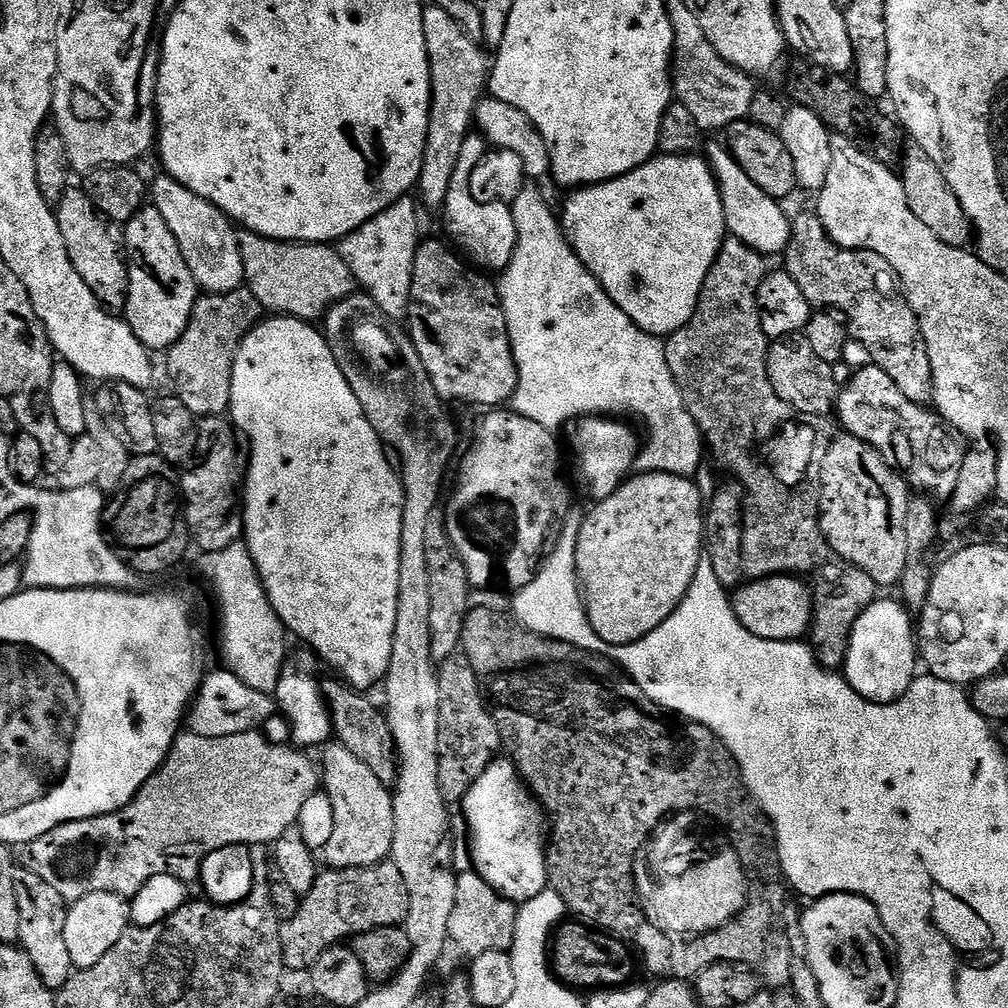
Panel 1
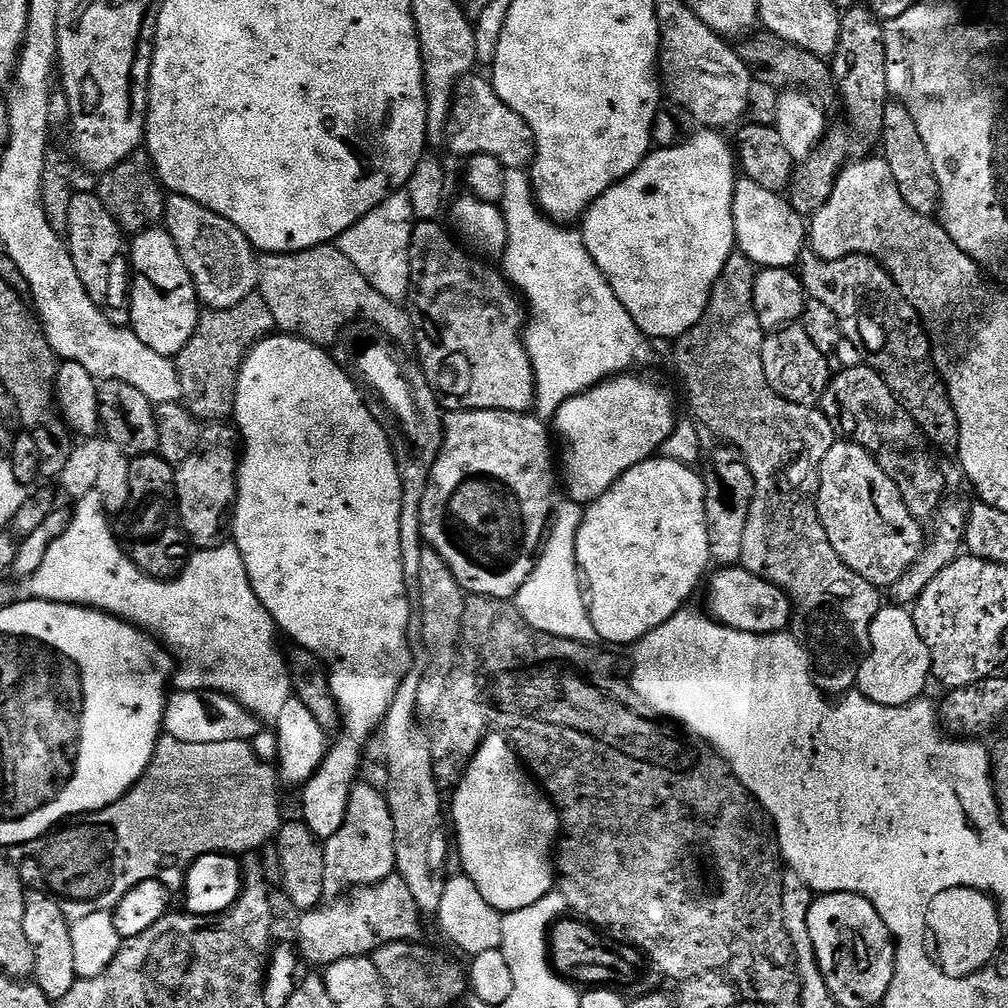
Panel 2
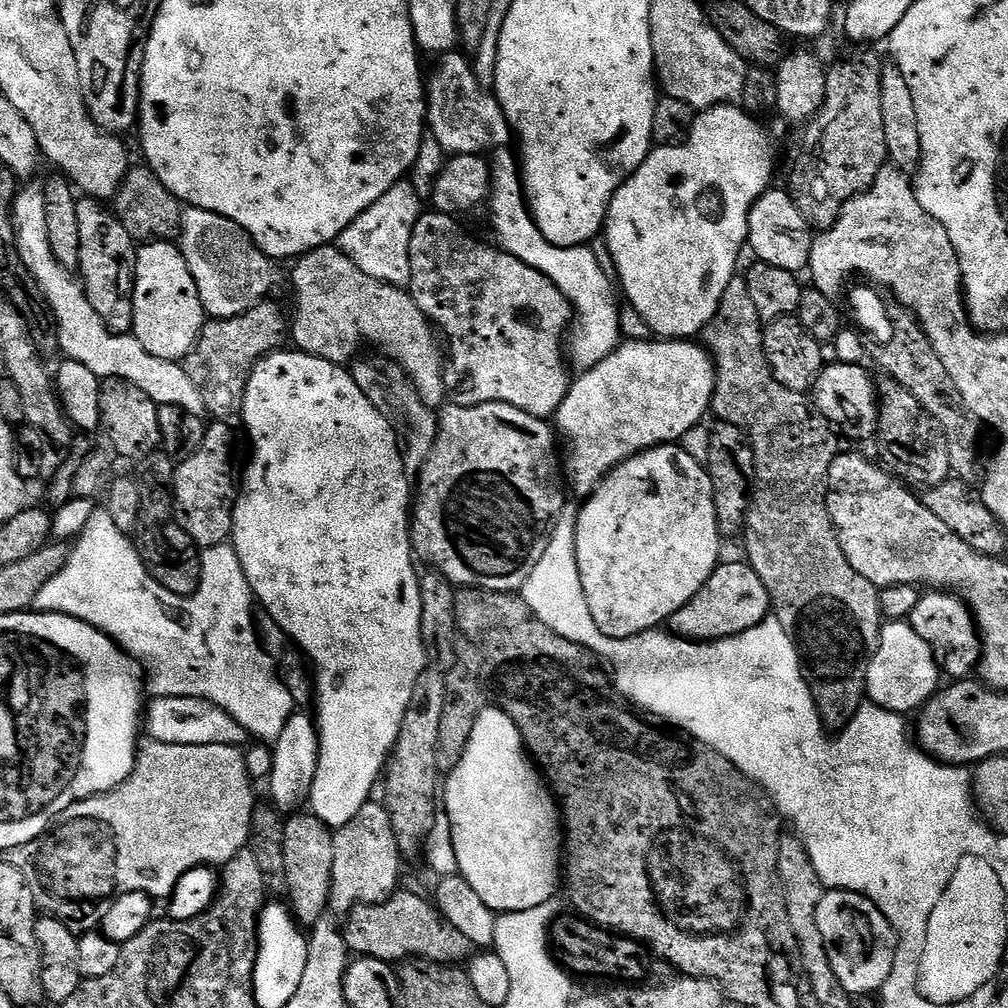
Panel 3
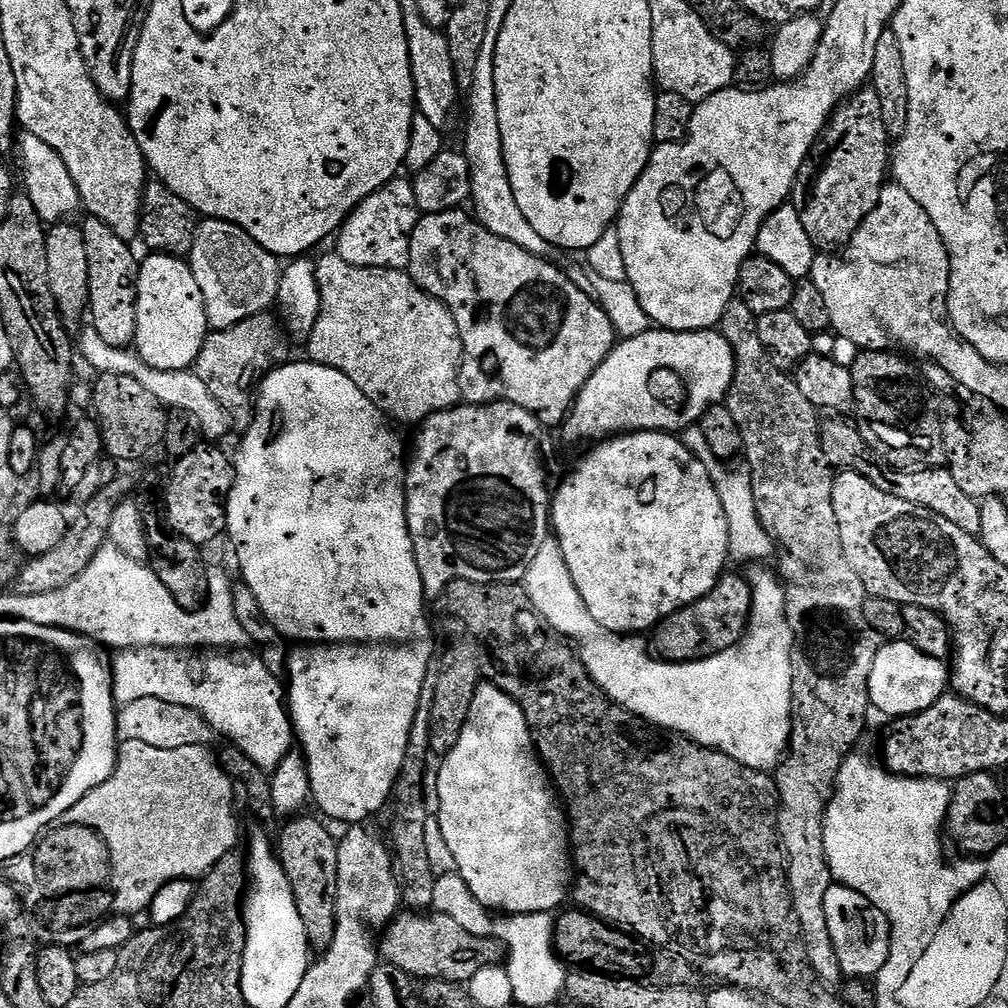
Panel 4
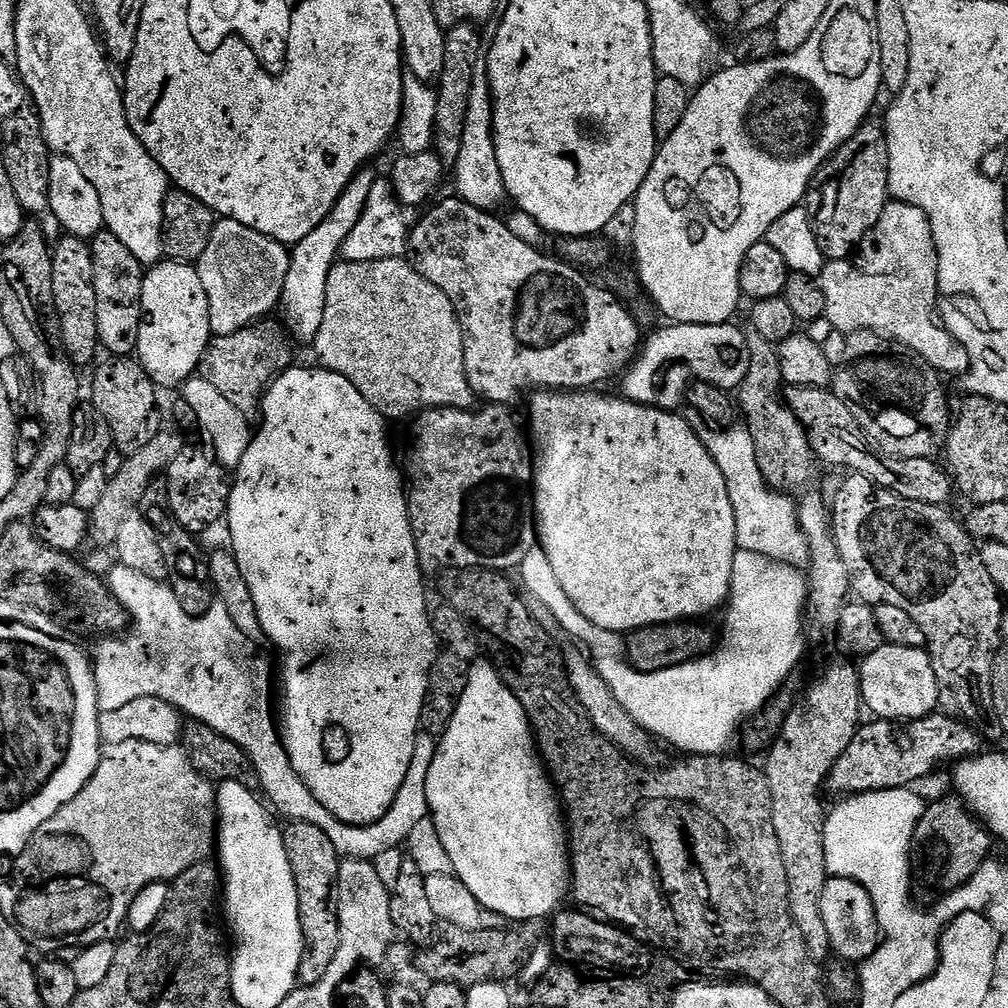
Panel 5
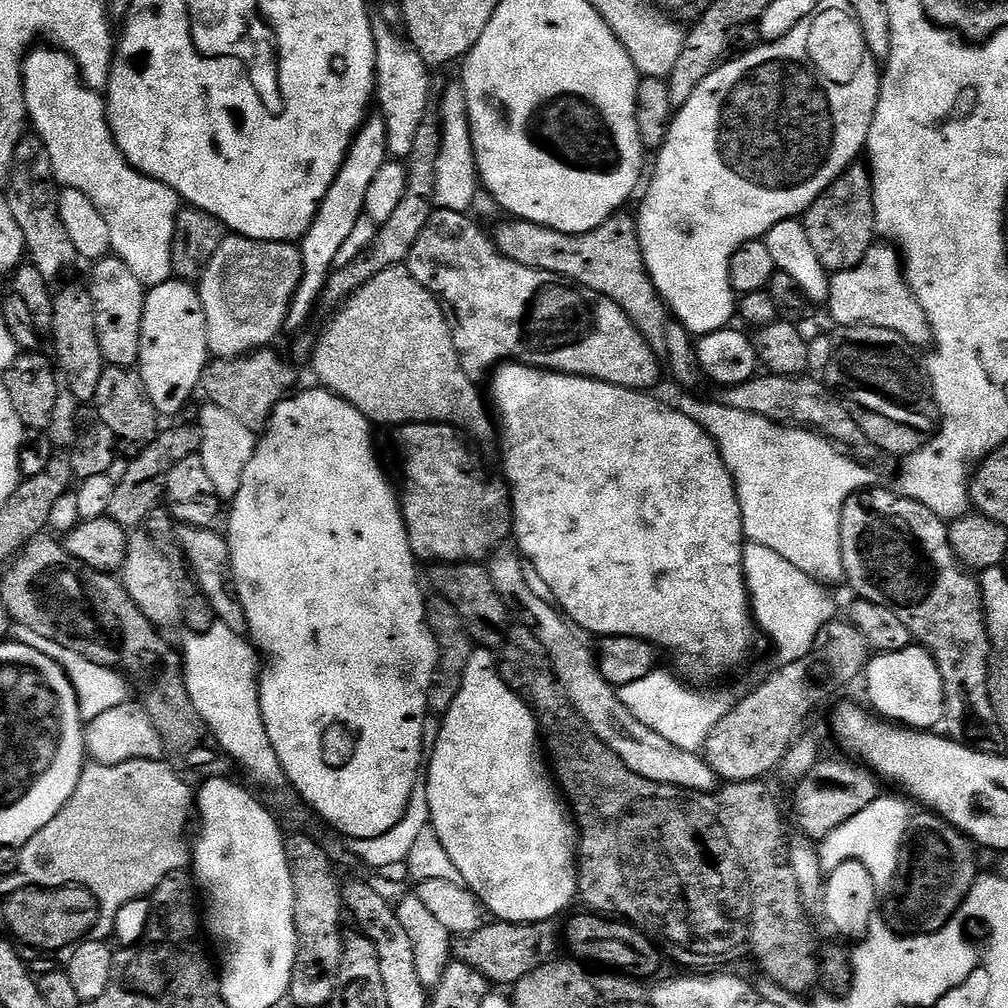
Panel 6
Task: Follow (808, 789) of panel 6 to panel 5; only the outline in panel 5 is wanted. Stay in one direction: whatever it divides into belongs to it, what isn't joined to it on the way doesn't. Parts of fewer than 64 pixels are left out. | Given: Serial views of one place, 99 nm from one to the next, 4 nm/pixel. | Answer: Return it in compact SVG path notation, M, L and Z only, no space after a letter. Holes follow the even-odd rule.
M933 714L924 716L921 720L905 720L903 722L876 718L871 722L873 724L861 723L850 746L846 746L846 750L842 750L842 758L838 758L838 762L834 762L834 766L830 770L826 788L827 791L837 792L837 797L861 796L864 792L885 792L891 788L912 788L919 780L926 779L935 768L940 768L943 764L955 765L981 751L982 740L978 733L963 724L961 720L954 719L953 716Z

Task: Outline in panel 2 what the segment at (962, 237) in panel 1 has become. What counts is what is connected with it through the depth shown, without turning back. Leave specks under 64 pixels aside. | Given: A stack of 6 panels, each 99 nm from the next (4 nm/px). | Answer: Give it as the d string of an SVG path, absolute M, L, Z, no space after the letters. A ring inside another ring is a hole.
M889 102L884 108L884 131L882 133L882 159L887 162L890 174L894 174L894 182L898 186L898 194L910 210L923 216L932 216L937 211L940 198L940 187L934 174L934 162L922 142L922 134L918 134L918 126L914 126L914 118L910 118L910 110L899 102Z

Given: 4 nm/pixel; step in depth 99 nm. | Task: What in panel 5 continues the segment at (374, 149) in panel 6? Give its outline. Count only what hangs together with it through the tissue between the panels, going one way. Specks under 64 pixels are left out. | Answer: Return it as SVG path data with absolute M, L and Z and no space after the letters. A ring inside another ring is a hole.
M361 170L342 190L342 194L326 218L302 242L298 242L290 252L290 270L286 274L286 286L282 286L279 315L284 315L282 327L297 345L315 345L318 326L322 326L322 314L326 310L326 286L332 265L337 263L342 242L350 235L350 230L358 223L362 210L370 196L370 190L377 184L377 177L372 177L368 170Z

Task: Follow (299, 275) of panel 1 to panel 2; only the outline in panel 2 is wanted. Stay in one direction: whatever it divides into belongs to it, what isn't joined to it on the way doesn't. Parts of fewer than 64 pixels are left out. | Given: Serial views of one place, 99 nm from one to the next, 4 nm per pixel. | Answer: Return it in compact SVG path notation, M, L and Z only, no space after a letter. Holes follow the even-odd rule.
M323 244L301 252L270 252L261 255L258 260L260 282L258 294L270 306L270 314L274 314L274 322L281 333L289 336L301 336L312 344L321 346L335 345L345 328L361 320L376 325L381 333L393 336L396 340L408 340L412 331L412 318L407 311L403 312L401 305L394 300L388 300L362 274L358 274L358 266L342 254L342 250L332 244Z

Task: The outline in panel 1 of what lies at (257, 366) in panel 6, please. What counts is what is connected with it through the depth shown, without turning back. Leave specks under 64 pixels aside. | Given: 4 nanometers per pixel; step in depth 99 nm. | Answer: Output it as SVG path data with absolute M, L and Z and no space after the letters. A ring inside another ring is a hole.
M247 290L226 292L220 295L202 294L196 299L194 310L190 314L190 322L186 330L167 349L168 376L172 379L174 394L184 403L186 410L193 412L197 418L205 416L224 416L232 407L230 402L230 386L232 385L232 371L238 350L249 332L260 323L262 309L258 298L254 298Z

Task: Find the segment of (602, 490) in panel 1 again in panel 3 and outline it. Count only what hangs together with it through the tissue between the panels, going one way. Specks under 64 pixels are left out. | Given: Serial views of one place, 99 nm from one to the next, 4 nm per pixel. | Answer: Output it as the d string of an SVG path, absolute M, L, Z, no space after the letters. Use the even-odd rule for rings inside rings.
M648 339L652 340L621 343L616 351L598 362L598 366L577 375L580 377L571 381L562 406L555 414L554 428L562 441L562 476L568 479L573 494L579 498L591 496L612 469L632 456L648 448L683 441L693 431L691 428L704 415L709 415L716 385L716 366L711 355L699 343L687 339Z

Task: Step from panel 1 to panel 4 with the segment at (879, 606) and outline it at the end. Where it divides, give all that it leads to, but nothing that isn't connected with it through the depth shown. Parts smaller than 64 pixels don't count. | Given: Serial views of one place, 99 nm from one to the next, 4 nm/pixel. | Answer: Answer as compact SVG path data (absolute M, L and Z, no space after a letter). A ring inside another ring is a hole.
M904 638L889 639L889 644L881 643L876 650L874 666L868 675L868 698L873 709L885 712L891 718L901 716L912 716L916 712L926 710L934 706L938 697L945 695L950 688L950 668L947 663L932 656L931 651L918 647L913 644L911 639Z

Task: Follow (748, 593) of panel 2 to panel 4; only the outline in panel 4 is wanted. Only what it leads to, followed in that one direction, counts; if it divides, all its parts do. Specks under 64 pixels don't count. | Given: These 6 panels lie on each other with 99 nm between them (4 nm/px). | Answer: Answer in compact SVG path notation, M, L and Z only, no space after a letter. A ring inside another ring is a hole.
M725 574L698 602L687 604L682 610L670 614L651 629L650 648L659 659L670 664L685 664L691 660L704 660L716 652L726 650L739 639L748 613L751 611L751 589L743 575Z

